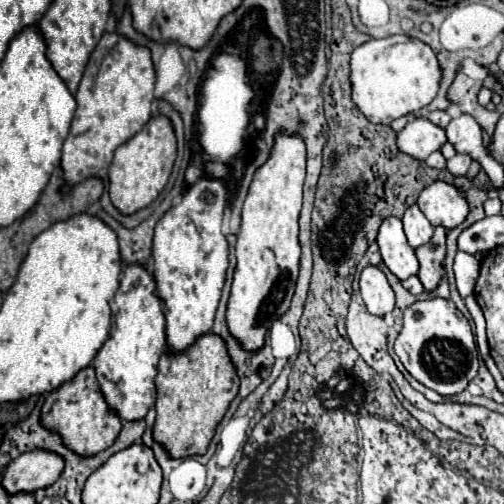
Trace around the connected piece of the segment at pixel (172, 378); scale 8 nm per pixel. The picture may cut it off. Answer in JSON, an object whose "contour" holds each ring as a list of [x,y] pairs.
{"contour":[[[207,333],[183,353],[163,353],[155,385],[157,421],[153,427],[153,439],[173,459],[203,455],[215,435],[217,425],[239,391],[239,377],[227,355],[223,339]]]}

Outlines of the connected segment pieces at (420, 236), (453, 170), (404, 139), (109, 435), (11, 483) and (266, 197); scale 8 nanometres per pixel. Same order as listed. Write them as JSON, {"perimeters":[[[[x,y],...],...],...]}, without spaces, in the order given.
{"perimeters":[[[[417,205],[409,207],[403,215],[403,227],[405,227],[405,235],[407,235],[407,241],[413,249],[421,247],[423,243],[427,243],[431,239],[431,233],[433,233],[433,225],[429,223],[429,219],[421,213],[421,209]]],[[[457,153],[453,159],[447,161],[447,171],[449,171],[451,175],[455,175],[455,177],[463,177],[463,175],[467,173],[469,165],[471,165],[469,155],[461,155],[461,153]]],[[[411,119],[397,133],[397,149],[419,161],[425,161],[443,143],[447,143],[445,131],[429,123],[429,119]]],[[[93,367],[79,371],[71,381],[63,383],[59,389],[47,395],[41,407],[41,425],[61,435],[63,445],[67,445],[79,457],[93,457],[99,451],[111,447],[121,431],[121,419],[107,407]]],[[[29,451],[9,463],[3,473],[3,489],[9,495],[15,493],[35,493],[37,489],[45,489],[53,485],[61,475],[61,459],[57,455],[49,455],[49,451]]],[[[277,135],[269,161],[257,169],[253,183],[249,187],[245,205],[243,205],[243,221],[241,231],[237,233],[237,267],[233,273],[231,295],[227,303],[227,327],[229,333],[239,341],[245,351],[257,351],[265,345],[265,335],[271,323],[283,317],[291,305],[291,297],[295,291],[297,269],[299,269],[301,247],[299,235],[299,219],[301,211],[301,197],[303,197],[303,179],[305,179],[305,143],[301,137],[287,137]]]]}

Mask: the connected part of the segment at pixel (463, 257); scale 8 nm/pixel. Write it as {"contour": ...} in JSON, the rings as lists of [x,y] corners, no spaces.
{"contour":[[[458,251],[454,259],[453,270],[457,291],[465,299],[467,295],[473,293],[477,271],[479,271],[479,261],[469,253]]]}

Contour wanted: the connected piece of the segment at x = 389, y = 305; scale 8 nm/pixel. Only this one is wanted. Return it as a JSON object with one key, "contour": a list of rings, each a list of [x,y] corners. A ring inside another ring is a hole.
{"contour":[[[365,267],[361,273],[361,293],[363,293],[363,301],[369,309],[371,315],[387,315],[393,311],[395,307],[395,295],[393,289],[387,283],[385,273],[379,267]]]}

